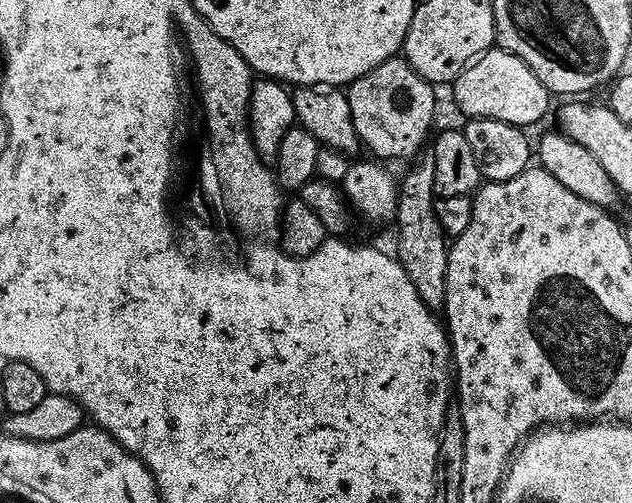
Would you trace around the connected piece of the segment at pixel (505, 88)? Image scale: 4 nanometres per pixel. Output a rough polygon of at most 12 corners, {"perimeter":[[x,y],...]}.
{"perimeter":[[485,54],[456,79],[469,119],[521,128],[554,95],[527,57]]}

